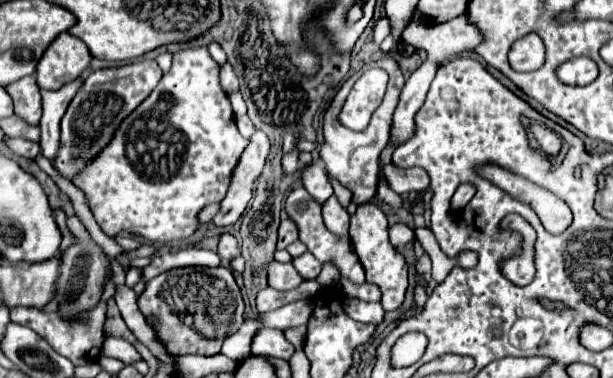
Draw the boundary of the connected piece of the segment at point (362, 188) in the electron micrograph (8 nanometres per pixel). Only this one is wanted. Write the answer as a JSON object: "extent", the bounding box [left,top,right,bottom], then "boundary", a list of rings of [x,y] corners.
{"extent":[319,58,403,206],"boundary":[[[383,58],[379,62],[379,66],[383,66],[391,76],[389,80],[393,80],[393,86],[387,88],[387,94],[385,94],[385,100],[381,102],[381,106],[373,112],[371,116],[371,122],[365,130],[361,132],[349,132],[347,128],[343,128],[339,122],[337,122],[337,114],[339,112],[325,112],[323,116],[323,144],[319,148],[319,156],[325,164],[325,170],[331,178],[339,180],[347,190],[351,190],[353,194],[353,202],[359,206],[359,204],[365,204],[367,200],[371,200],[375,196],[375,190],[377,190],[377,182],[379,182],[379,154],[383,152],[383,148],[387,146],[389,142],[389,132],[391,132],[391,116],[393,116],[393,110],[395,110],[395,104],[399,100],[399,92],[403,90],[403,74],[397,66],[397,62],[393,58]]]}

